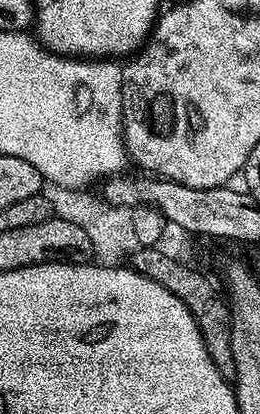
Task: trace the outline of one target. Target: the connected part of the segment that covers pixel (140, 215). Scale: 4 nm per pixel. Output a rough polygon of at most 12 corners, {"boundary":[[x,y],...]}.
{"boundary":[[44,183],[54,217],[76,224],[100,265],[161,241],[156,208],[112,205]]}

